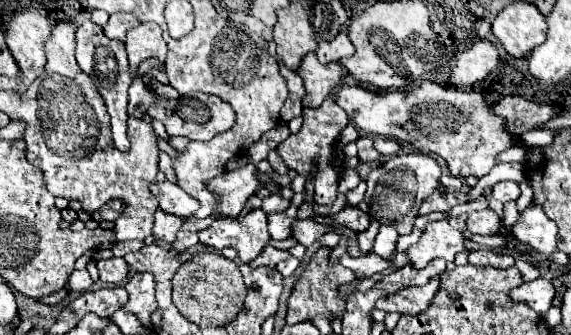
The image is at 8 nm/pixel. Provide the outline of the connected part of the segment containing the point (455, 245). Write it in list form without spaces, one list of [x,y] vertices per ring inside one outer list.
[[[446,220],[428,222],[414,246],[406,250],[408,262],[414,268],[424,268],[434,258],[454,262],[454,256],[464,248],[464,234],[454,230]]]

